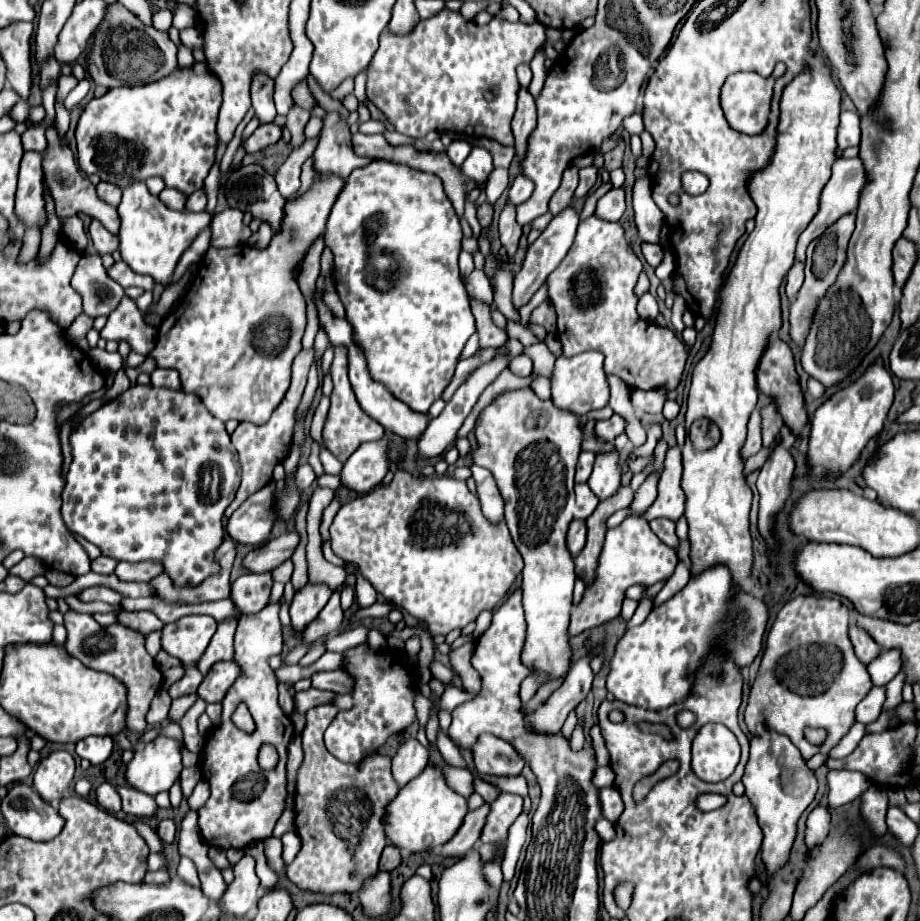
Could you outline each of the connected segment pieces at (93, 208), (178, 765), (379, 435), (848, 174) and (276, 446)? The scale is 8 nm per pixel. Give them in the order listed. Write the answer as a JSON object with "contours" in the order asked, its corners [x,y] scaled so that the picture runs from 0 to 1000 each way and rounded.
{"contours":[[[[59,137],[52,139],[50,150],[52,150],[52,163],[46,174],[46,180],[48,180],[48,193],[52,198],[57,215],[61,217],[61,232],[65,237],[78,235],[78,232],[93,232],[98,237],[107,237],[107,239],[111,239],[113,248],[117,248],[117,252],[122,252],[126,256],[130,250],[130,237],[128,237],[126,226],[122,226],[122,221],[113,221],[113,217],[109,217],[104,213],[104,202],[100,202],[96,193],[85,189],[85,180],[78,172],[78,163],[65,159],[65,150],[63,150]]],[[[172,799],[163,808],[157,808],[154,817],[148,814],[137,834],[141,853],[161,864],[185,858],[198,838],[198,812],[198,803],[180,799]]],[[[363,378],[363,393],[361,393],[361,413],[363,413],[363,423],[361,423],[361,441],[357,447],[357,458],[352,463],[352,478],[354,478],[354,486],[370,499],[376,502],[378,495],[396,480],[407,480],[407,478],[415,478],[420,473],[420,467],[413,458],[404,456],[389,439],[380,413],[378,413],[378,389],[376,389],[376,380],[374,378]]],[[[911,169],[907,180],[904,180],[904,193],[900,195],[900,200],[893,206],[891,213],[891,228],[885,235],[885,239],[878,243],[878,248],[870,254],[867,261],[867,269],[865,269],[865,282],[870,282],[874,287],[874,278],[876,278],[876,269],[883,261],[887,261],[887,256],[893,256],[913,235],[920,235],[922,230],[930,230],[933,219],[935,219],[935,208],[939,206],[939,202],[943,200],[941,195],[941,187],[939,187],[939,178],[935,172],[917,172]]],[[[328,380],[320,393],[317,393],[317,417],[309,430],[309,434],[304,436],[304,441],[300,443],[300,447],[296,447],[296,454],[287,460],[287,463],[276,463],[272,458],[263,458],[254,471],[252,471],[252,482],[259,491],[259,497],[261,497],[261,508],[263,508],[263,526],[257,534],[257,541],[254,545],[248,549],[246,554],[246,562],[252,560],[252,556],[257,552],[261,552],[261,547],[274,539],[276,534],[280,534],[283,530],[287,530],[291,523],[296,523],[296,510],[302,502],[307,502],[313,491],[315,491],[315,484],[317,484],[317,467],[320,467],[320,460],[322,460],[322,445],[326,441],[326,434],[328,434],[328,428],[330,428],[330,421],[333,421],[333,410],[335,410],[335,402],[341,393],[341,380]]]]}

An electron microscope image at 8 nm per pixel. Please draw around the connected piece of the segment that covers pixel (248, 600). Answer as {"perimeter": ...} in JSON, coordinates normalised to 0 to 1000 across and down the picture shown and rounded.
{"perimeter":[[[265,623],[252,634],[250,649],[265,667],[283,664],[287,658],[293,656],[293,641],[296,641],[296,623]]]}

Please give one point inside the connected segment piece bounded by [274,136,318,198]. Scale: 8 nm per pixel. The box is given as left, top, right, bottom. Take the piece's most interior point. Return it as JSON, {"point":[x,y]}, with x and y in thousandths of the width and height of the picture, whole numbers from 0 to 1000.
{"point":[313,191]}

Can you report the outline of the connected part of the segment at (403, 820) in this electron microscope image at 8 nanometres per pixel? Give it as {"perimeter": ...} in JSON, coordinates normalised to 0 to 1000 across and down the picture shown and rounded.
{"perimeter":[[[465,827],[461,838],[435,856],[433,864],[422,873],[417,901],[422,912],[433,921],[441,925],[461,925],[485,916],[498,903],[507,884],[509,869],[487,853],[485,843],[476,832]]]}

